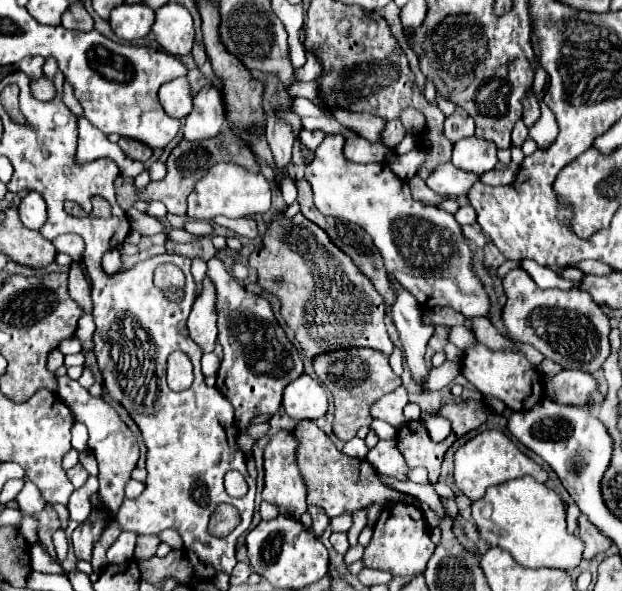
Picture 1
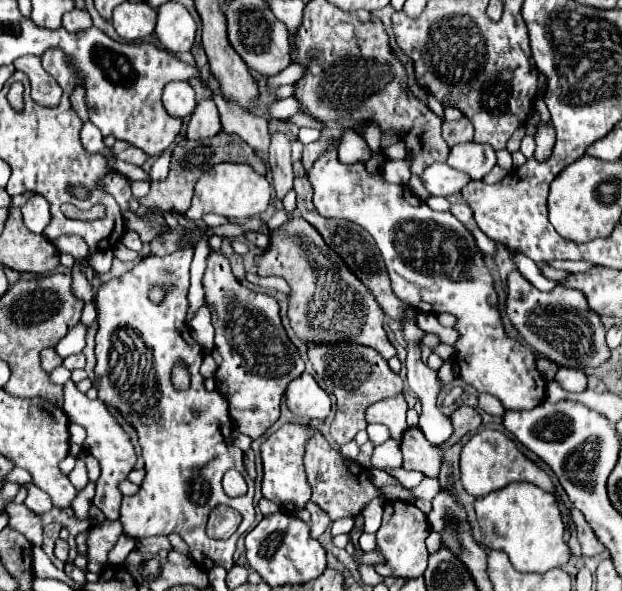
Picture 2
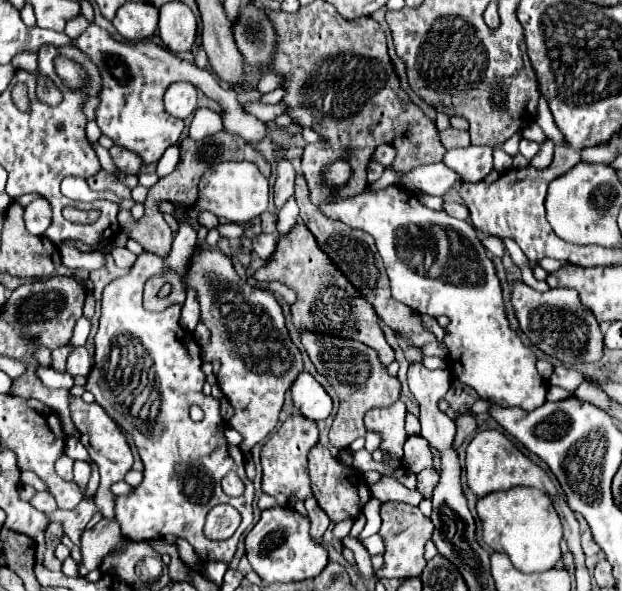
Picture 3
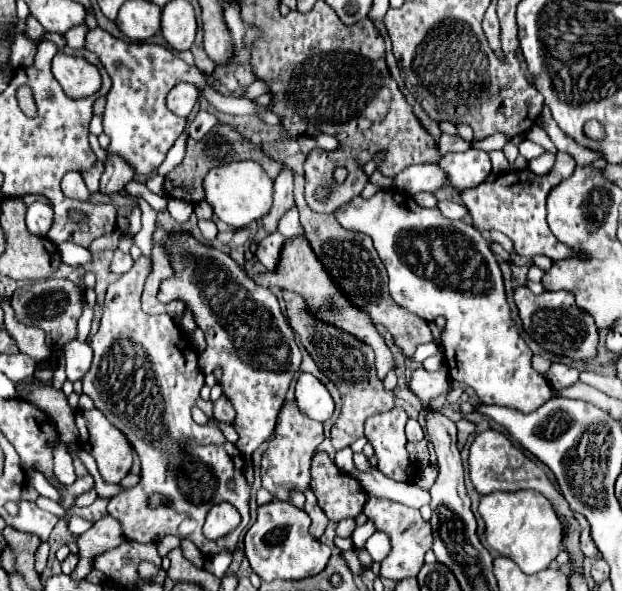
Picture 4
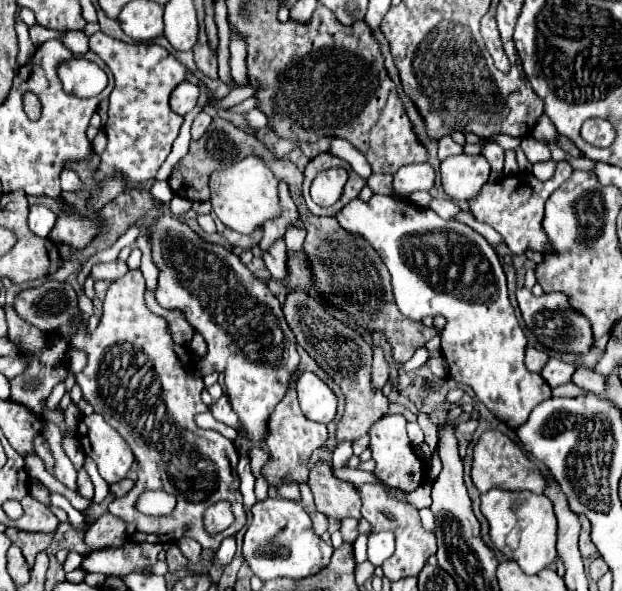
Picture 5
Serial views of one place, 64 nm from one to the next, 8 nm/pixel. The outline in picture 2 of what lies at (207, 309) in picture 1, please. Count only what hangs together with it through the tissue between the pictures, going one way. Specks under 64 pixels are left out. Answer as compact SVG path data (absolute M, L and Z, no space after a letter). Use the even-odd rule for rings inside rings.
M202 304L194 318L190 320L192 338L202 346L204 352L212 352L214 348L214 326L212 326L212 312L208 304Z

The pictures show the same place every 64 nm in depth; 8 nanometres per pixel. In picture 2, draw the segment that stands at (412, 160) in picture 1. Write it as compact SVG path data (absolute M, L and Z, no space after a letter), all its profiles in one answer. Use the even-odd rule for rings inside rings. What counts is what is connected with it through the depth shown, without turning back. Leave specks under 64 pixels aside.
M408 158L398 160L398 162L390 162L390 166L383 168L383 176L388 182L396 182L396 184L408 184L410 180L410 162Z

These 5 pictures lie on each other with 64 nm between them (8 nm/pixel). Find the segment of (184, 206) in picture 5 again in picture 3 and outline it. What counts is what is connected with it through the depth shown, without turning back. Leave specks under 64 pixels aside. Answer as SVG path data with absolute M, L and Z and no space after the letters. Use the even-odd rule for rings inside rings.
M176 206L175 219L179 229L176 246L172 246L168 258L162 260L154 254L140 254L132 272L112 280L104 288L100 328L94 340L94 368L88 374L86 390L94 394L96 402L112 416L114 422L132 434L144 462L142 484L134 488L132 494L116 498L116 520L122 526L122 534L128 540L154 540L172 534L188 540L202 562L230 564L238 538L254 520L252 480L246 478L240 448L236 448L234 460L224 436L226 420L220 414L220 400L202 392L202 350L200 344L194 342L194 336L180 326L182 306L172 304L162 312L150 312L142 302L148 278L174 270L182 282L186 280L186 272L196 250L196 230L188 224L187 217L188 209ZM166 384L172 384L172 388L166 388ZM192 404L198 404L204 410L204 420L194 422L190 418L188 408ZM228 470L242 474L246 492L240 498L230 498L220 488L220 480ZM222 502L242 512L242 524L232 538L212 542L204 536L206 510Z

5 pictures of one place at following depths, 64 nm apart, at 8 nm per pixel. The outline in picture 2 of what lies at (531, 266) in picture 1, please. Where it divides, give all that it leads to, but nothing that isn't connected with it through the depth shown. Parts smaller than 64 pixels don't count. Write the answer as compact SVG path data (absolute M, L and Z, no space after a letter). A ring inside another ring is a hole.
M514 254L512 258L514 258L516 268L522 272L522 276L524 276L528 282L532 282L538 290L548 292L548 290L552 290L552 288L558 286L556 280L550 280L550 278L546 278L546 276L540 272L540 268L538 268L538 264L536 264L534 260L528 260L528 258L522 256L522 254L520 254L520 256Z

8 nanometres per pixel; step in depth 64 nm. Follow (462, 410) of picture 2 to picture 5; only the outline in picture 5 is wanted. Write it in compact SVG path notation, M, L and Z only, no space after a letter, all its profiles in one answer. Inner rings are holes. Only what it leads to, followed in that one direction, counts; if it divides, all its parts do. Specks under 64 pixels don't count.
M466 420L466 422L460 422L455 427L455 435L459 443L459 454L462 458L466 455L468 442L472 440L472 434L474 434L476 426L478 426L476 420Z

